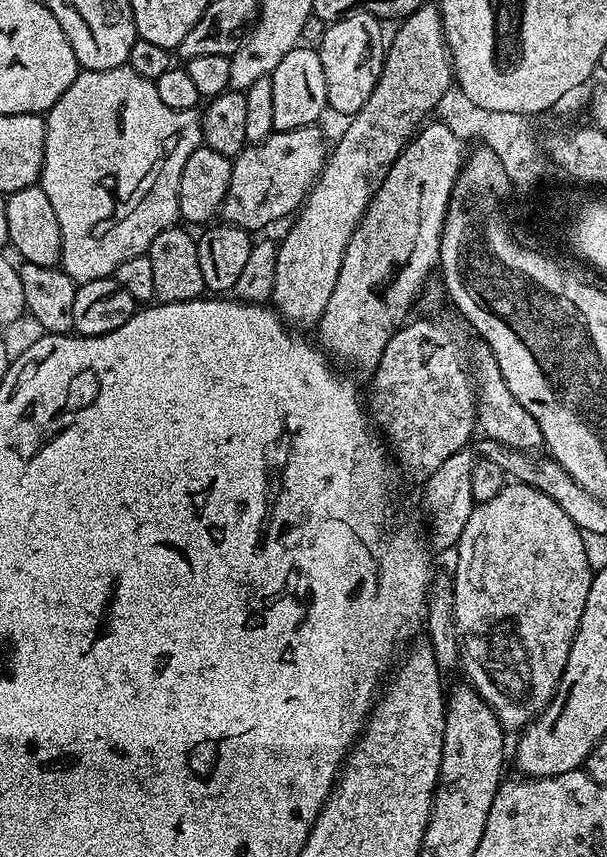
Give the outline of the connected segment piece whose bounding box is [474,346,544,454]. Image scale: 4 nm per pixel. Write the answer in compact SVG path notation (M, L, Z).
M480 346L477 350L476 360L474 356L474 372L478 377L475 389L476 423L479 431L481 433L484 431L491 443L505 444L515 452L532 454L535 453L535 448L543 449L544 439L542 430L538 430L538 422L534 422L534 417L526 411L526 406L522 406L522 402L518 402L518 398L510 394L510 386L506 386L506 378L502 378L502 370L498 370L498 362L486 346Z

